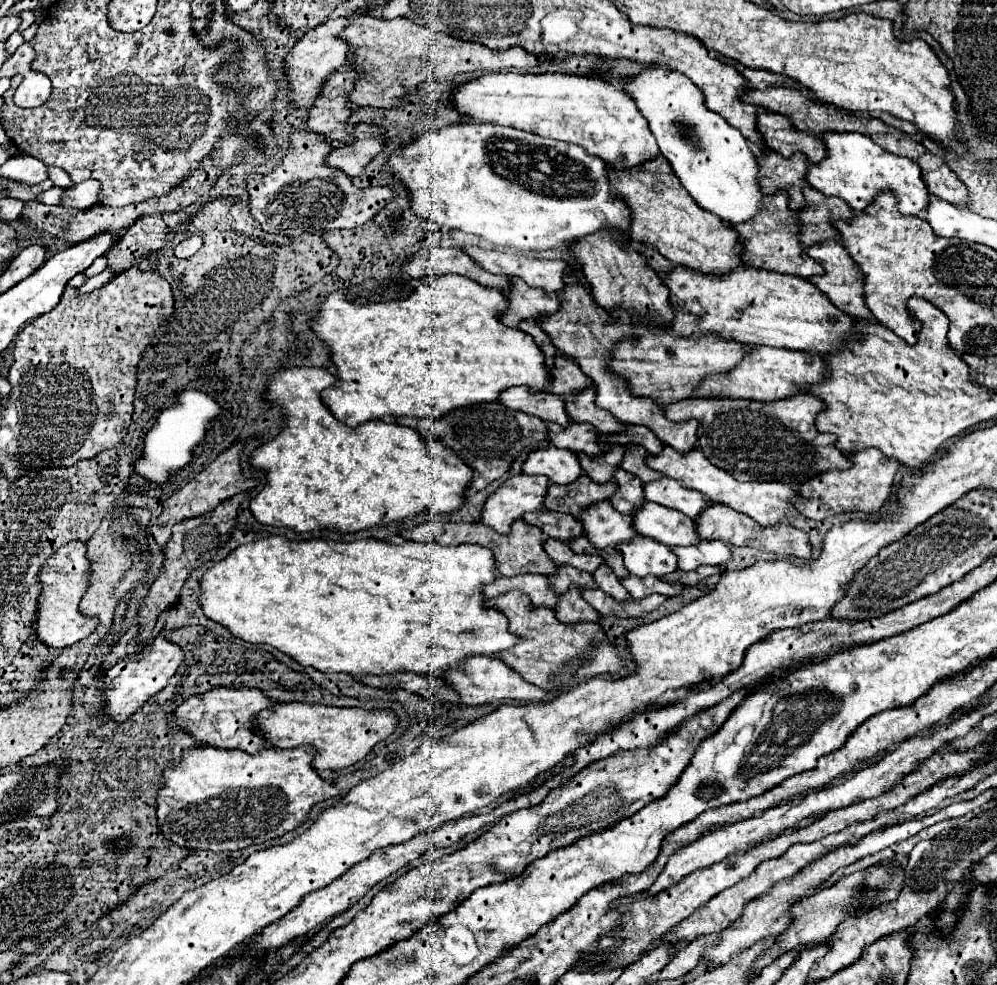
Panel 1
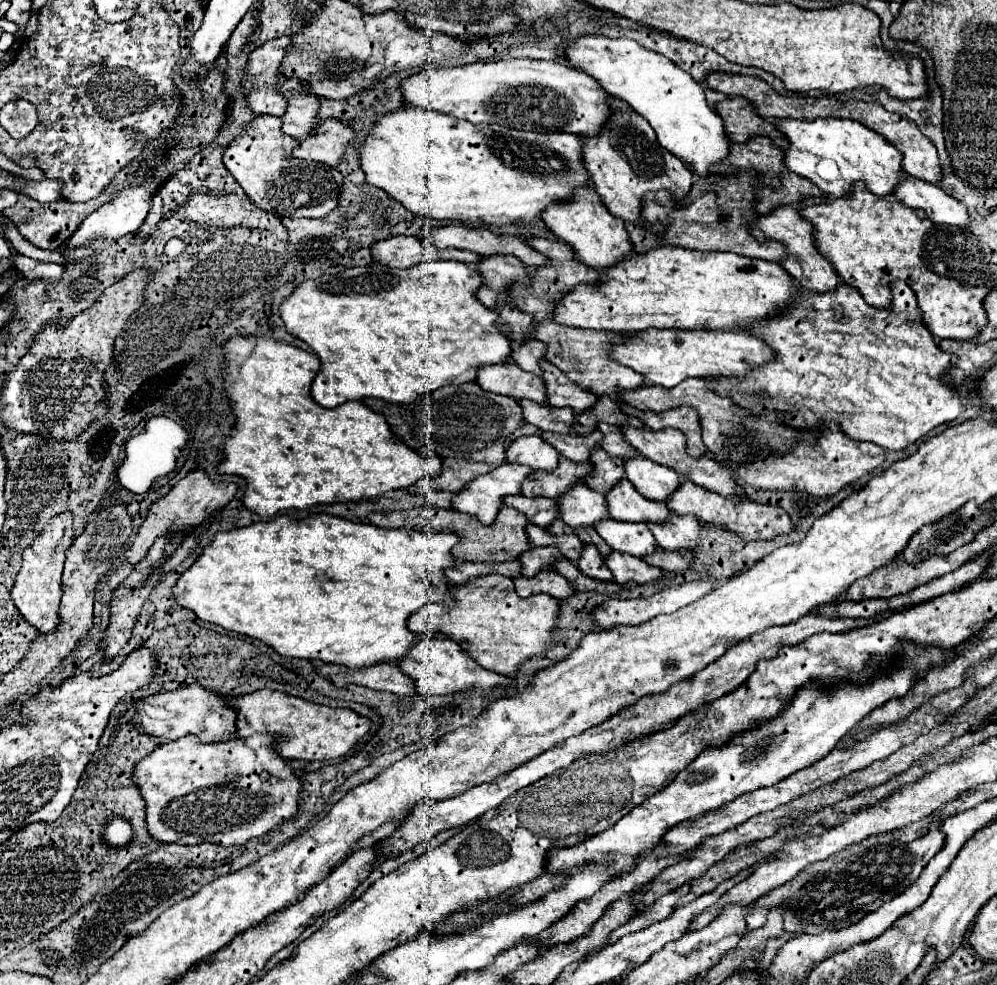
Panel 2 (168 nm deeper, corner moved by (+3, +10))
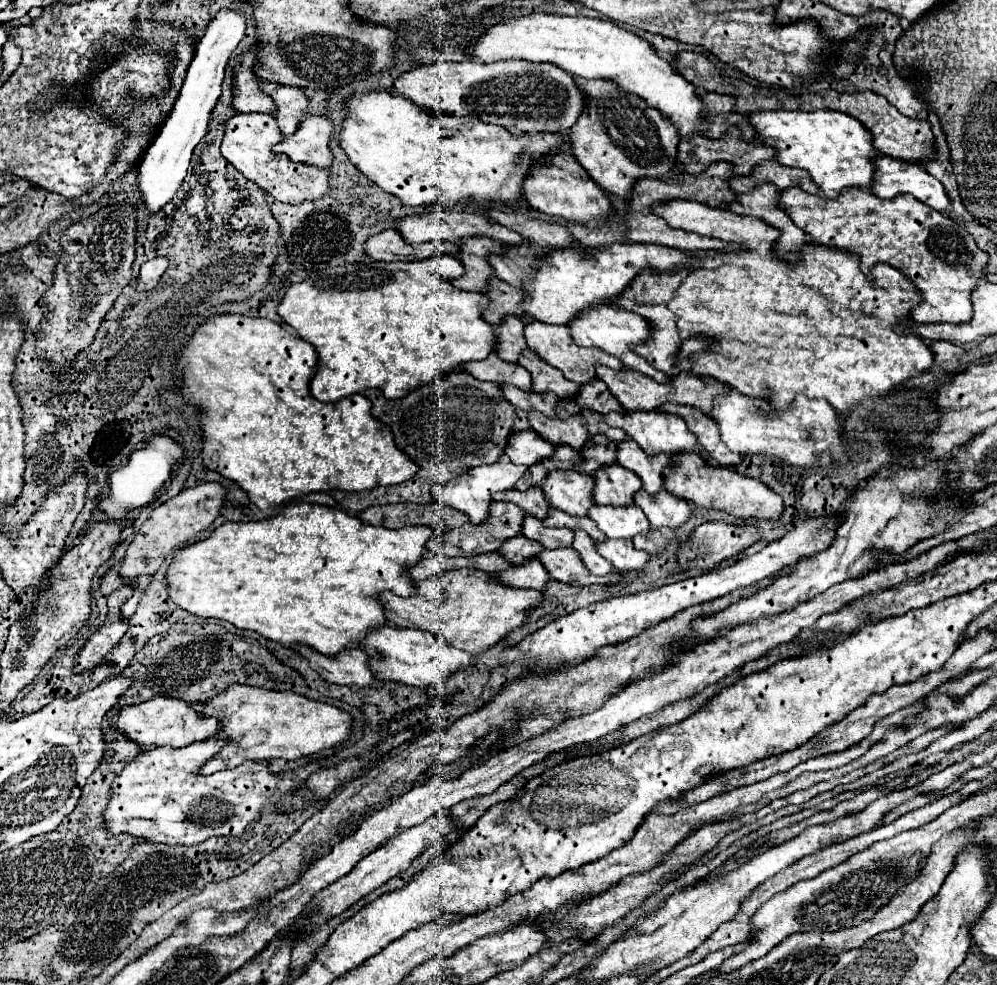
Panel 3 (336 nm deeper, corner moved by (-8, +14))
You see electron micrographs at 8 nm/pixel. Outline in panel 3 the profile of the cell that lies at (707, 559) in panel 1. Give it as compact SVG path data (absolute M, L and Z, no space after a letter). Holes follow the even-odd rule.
M640 489L640 493L636 493L636 497L634 497L634 503L644 511L644 515L648 517L648 521L654 529L658 529L658 527L676 529L676 527L684 525L690 517L688 503L680 497L674 497L666 489L662 489L656 495L644 493L644 489Z

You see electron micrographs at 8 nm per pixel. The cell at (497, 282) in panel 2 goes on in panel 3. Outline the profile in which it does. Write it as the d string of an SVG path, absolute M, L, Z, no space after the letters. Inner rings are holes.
M464 237L460 241L458 259L464 265L464 275L452 279L452 285L464 291L482 291L488 277L494 273L488 263L490 253L502 251L502 243L488 237Z

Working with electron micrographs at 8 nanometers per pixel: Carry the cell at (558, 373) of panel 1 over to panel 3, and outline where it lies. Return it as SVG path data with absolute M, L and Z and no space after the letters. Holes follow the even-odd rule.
M506 315L500 325L494 327L496 333L496 353L500 359L516 363L520 351L526 349L524 343L524 323L516 315Z

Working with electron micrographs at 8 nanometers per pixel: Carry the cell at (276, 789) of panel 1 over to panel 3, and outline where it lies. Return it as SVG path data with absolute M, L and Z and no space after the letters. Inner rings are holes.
M212 737L182 749L156 747L142 751L112 783L110 801L102 813L110 833L128 833L136 839L166 845L196 845L218 835L240 837L270 801L276 789L276 775L264 763L252 761L210 777L198 775L198 769L222 745L224 741Z

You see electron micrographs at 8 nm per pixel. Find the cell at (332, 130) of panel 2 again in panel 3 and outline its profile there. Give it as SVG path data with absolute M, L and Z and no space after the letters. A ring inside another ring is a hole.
M304 115L304 121L300 121L296 133L284 137L276 147L272 147L272 151L288 155L294 163L326 167L332 163L332 153L328 147L330 133L332 121L326 117Z

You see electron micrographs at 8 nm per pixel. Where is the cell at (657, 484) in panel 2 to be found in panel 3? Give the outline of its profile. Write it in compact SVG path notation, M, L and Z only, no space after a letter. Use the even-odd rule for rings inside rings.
M626 437L624 441L616 443L616 461L618 465L636 473L642 479L642 487L648 493L658 493L662 489L662 469L670 463L670 457L666 453L648 457L636 445L636 441Z

